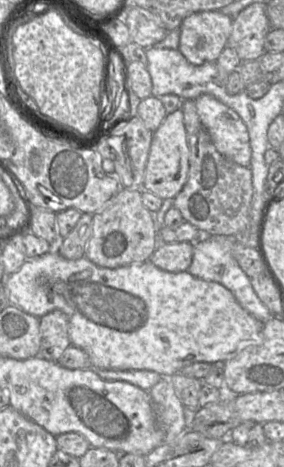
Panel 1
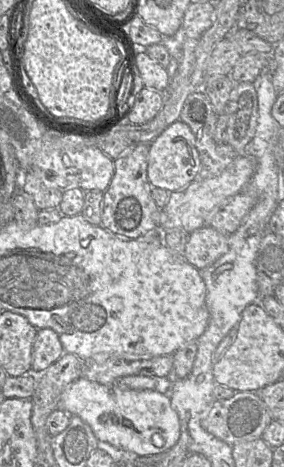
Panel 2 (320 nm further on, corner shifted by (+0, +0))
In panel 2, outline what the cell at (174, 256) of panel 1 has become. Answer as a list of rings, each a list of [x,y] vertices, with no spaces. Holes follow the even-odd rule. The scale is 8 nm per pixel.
[[[210,226],[199,228],[190,233],[183,257],[198,270],[203,270],[228,251],[228,236]]]

